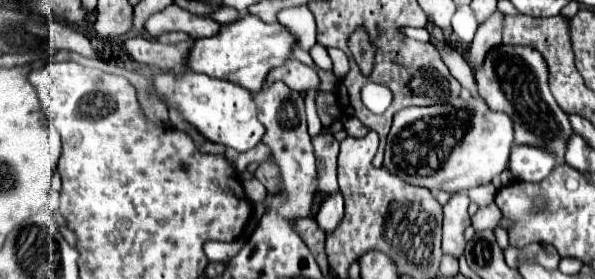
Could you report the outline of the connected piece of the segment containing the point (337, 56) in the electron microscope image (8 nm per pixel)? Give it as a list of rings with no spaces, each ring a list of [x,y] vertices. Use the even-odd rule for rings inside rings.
[[[329,49],[329,57],[333,61],[333,73],[337,79],[343,79],[343,75],[347,75],[347,69],[349,69],[349,59],[343,51],[339,49]]]

